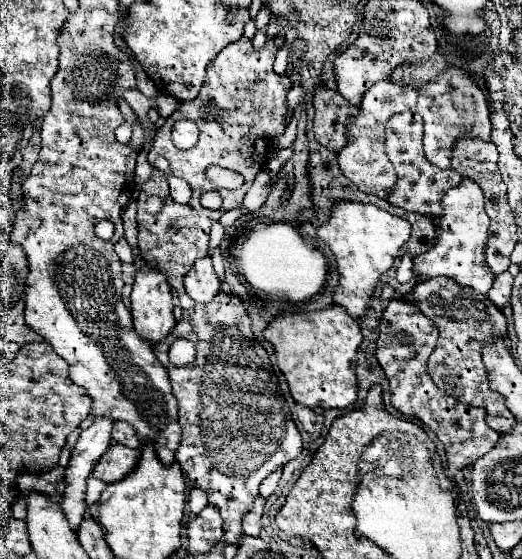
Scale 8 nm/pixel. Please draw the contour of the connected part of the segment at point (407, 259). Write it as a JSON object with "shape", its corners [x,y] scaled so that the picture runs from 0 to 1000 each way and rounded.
{"shape":[[[774,453],[774,460],[766,463],[759,499],[762,499],[762,506],[782,506],[789,499],[789,460],[785,460],[785,453]]]}

